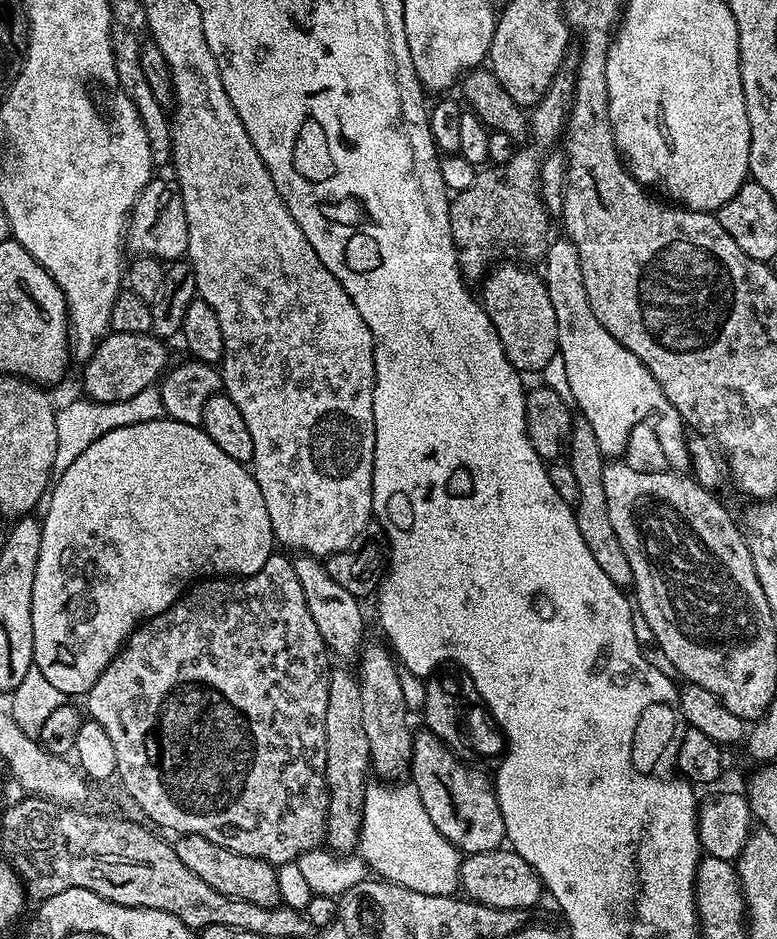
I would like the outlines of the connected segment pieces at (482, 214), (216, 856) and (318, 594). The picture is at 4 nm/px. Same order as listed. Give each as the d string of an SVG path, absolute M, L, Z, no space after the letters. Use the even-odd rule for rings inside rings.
M565 55L563 65L556 71L554 82L550 82L550 90L546 90L543 98L531 109L530 142L517 147L516 153L510 158L510 162L492 164L477 171L474 186L457 192L451 197L450 234L454 238L460 272L464 279L469 282L475 282L476 279L479 281L501 258L519 257L524 262L529 262L528 260L539 261L548 250L550 217L540 197L540 169L542 161L551 153L548 151L555 144L557 147L558 141L564 135L564 126L568 123L568 109L574 102L574 90L576 89L576 61L575 55Z
M189 832L177 835L174 847L178 858L182 858L182 863L189 870L194 870L194 874L198 874L198 878L202 878L206 886L214 886L214 890L227 896L254 902L254 906L274 908L280 904L277 869L265 860L250 858L246 854L234 854L234 850L226 850L210 842L210 838L202 838L202 834L190 834Z
M300 554L292 560L292 565L294 574L298 574L298 582L302 582L302 594L306 594L306 607L310 610L310 618L314 618L314 623L318 625L318 634L322 634L331 655L355 657L366 639L361 601L354 594L350 594L350 590L338 586L334 578L330 578L323 559Z

